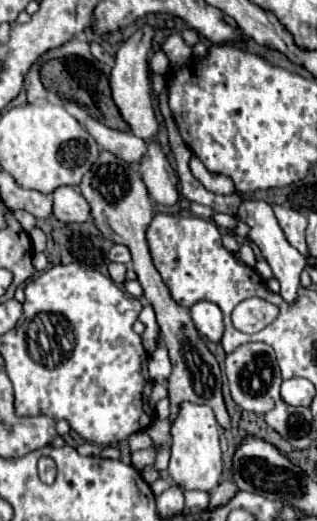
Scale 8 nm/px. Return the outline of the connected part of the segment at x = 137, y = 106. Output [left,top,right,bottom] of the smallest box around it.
[110,24,158,142]

